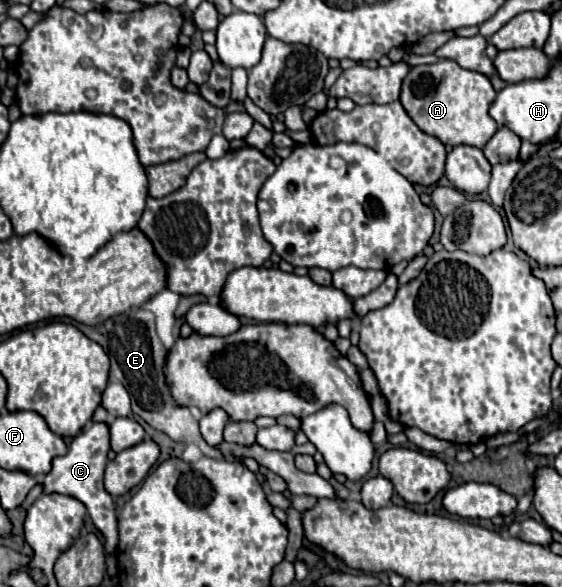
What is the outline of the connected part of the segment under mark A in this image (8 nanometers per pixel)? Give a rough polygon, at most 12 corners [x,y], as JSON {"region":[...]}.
{"region":[[414,66],[402,106],[422,132],[484,148],[498,130],[486,74]]}

